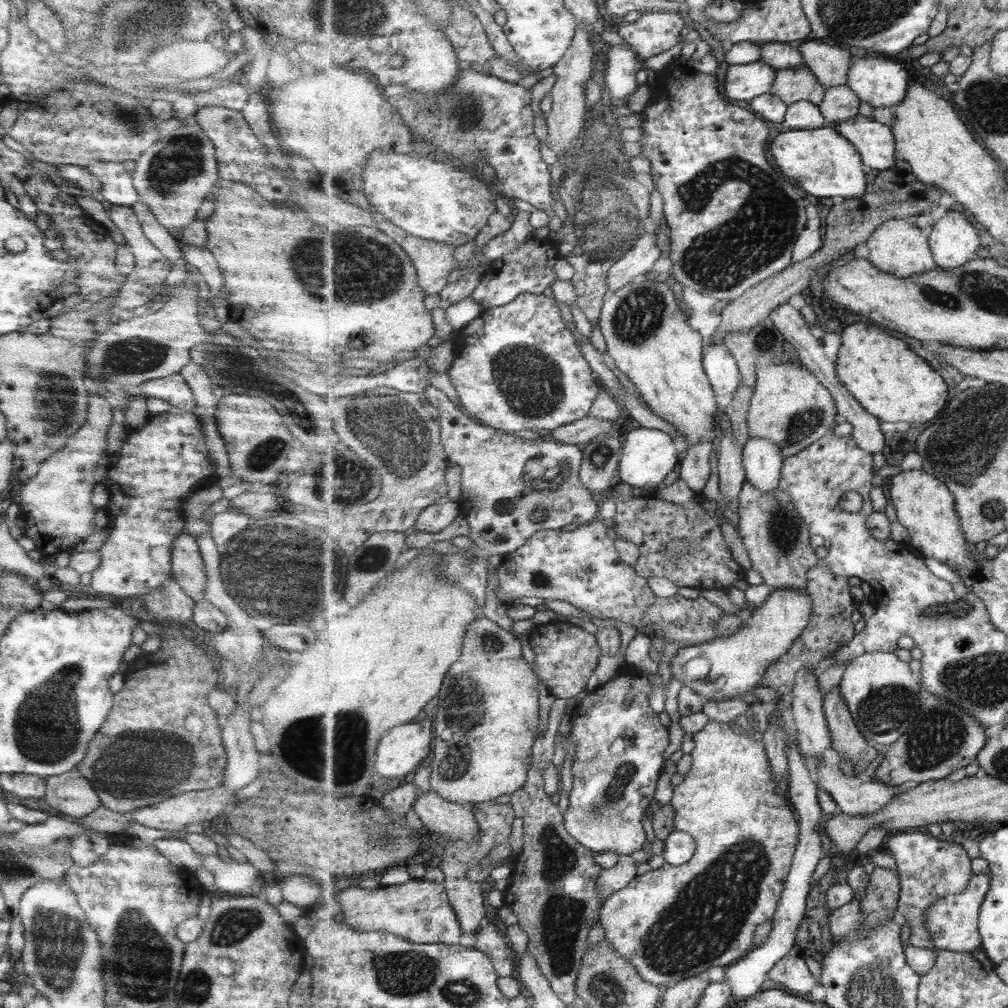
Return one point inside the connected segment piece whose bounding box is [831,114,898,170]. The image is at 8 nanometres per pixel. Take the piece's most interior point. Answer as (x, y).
(876, 141)

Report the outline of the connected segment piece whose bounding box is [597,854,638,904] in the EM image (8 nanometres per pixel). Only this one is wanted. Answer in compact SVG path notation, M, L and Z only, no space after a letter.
M629 854L619 855L617 864L606 868L597 882L597 887L601 890L603 904L613 894L627 888L631 879L637 878L637 875L638 866L635 864L635 860Z

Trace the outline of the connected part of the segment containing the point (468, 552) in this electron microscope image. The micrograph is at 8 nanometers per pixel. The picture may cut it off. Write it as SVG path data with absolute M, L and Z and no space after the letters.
M430 386L424 394L441 414L442 443L450 463L462 469L461 514L465 516L470 527L469 539L473 546L463 549L458 554L445 554L438 575L451 579L462 586L467 593L478 600L478 606L485 604L485 594L489 588L489 556L505 556L516 553L529 538L545 530L561 530L569 524L586 525L599 517L599 504L593 498L593 492L581 482L581 468L584 464L584 450L579 446L556 442L545 438L525 440L489 426L482 426L467 418L467 414L457 408L449 396Z

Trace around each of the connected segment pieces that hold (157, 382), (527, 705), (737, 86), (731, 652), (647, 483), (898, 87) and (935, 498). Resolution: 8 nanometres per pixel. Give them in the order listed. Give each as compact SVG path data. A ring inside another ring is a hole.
M179 374L163 379L149 379L138 386L143 398L157 398L169 404L171 408L183 411L195 411L190 388Z
M479 616L468 626L463 654L457 666L449 670L439 698L445 708L447 724L437 724L433 732L433 756L429 782L431 788L457 804L495 801L503 794L513 794L524 788L533 763L532 748L539 730L539 680L529 662L523 658L521 642L494 620Z
M763 62L731 65L725 77L725 96L732 101L751 101L752 98L771 93L778 72Z
M780 588L774 589L769 598L758 606L750 608L742 629L733 636L723 637L699 644L680 648L669 660L670 672L677 681L690 686L709 701L734 699L741 692L751 691L763 686L765 671L785 652L789 652L793 643L804 633L810 623L814 606L810 594L805 590ZM697 656L710 663L708 677L692 680L683 674L682 668Z
M639 427L631 430L624 441L619 466L618 482L635 488L652 489L663 486L665 476L675 470L679 462L680 447L671 435L663 430Z
M879 54L852 60L848 85L873 108L894 108L907 98L910 74L903 61Z
M909 470L892 476L890 500L896 508L898 520L910 533L910 543L923 557L936 558L949 566L971 569L971 576L982 566L974 556L975 546L965 539L960 515L956 511L956 495L945 482L925 470Z

